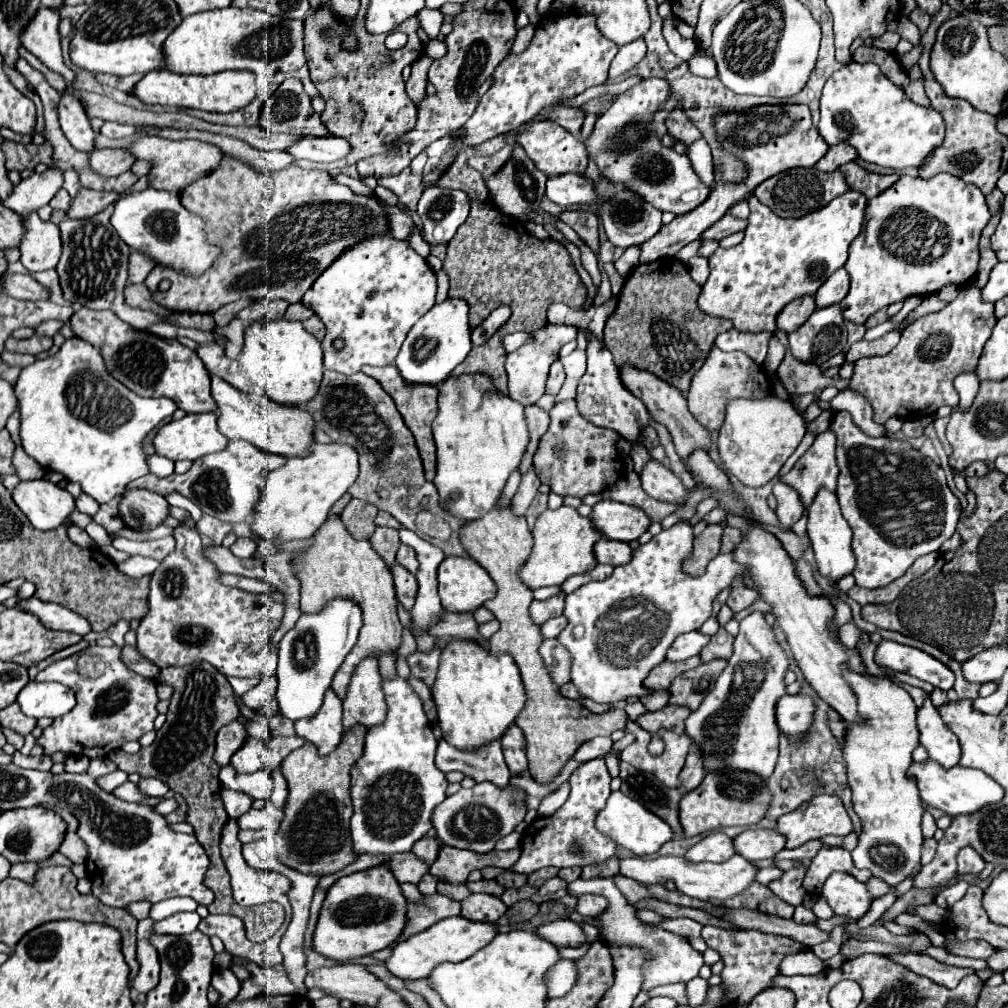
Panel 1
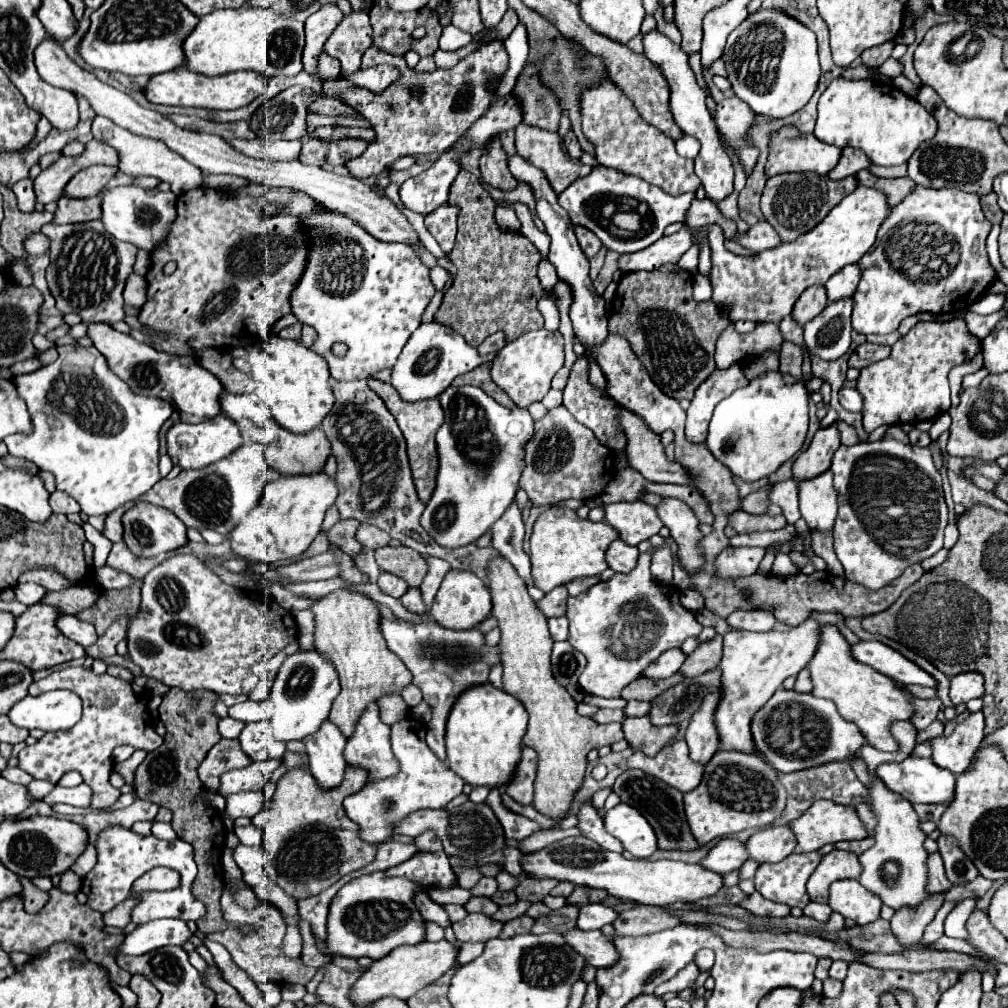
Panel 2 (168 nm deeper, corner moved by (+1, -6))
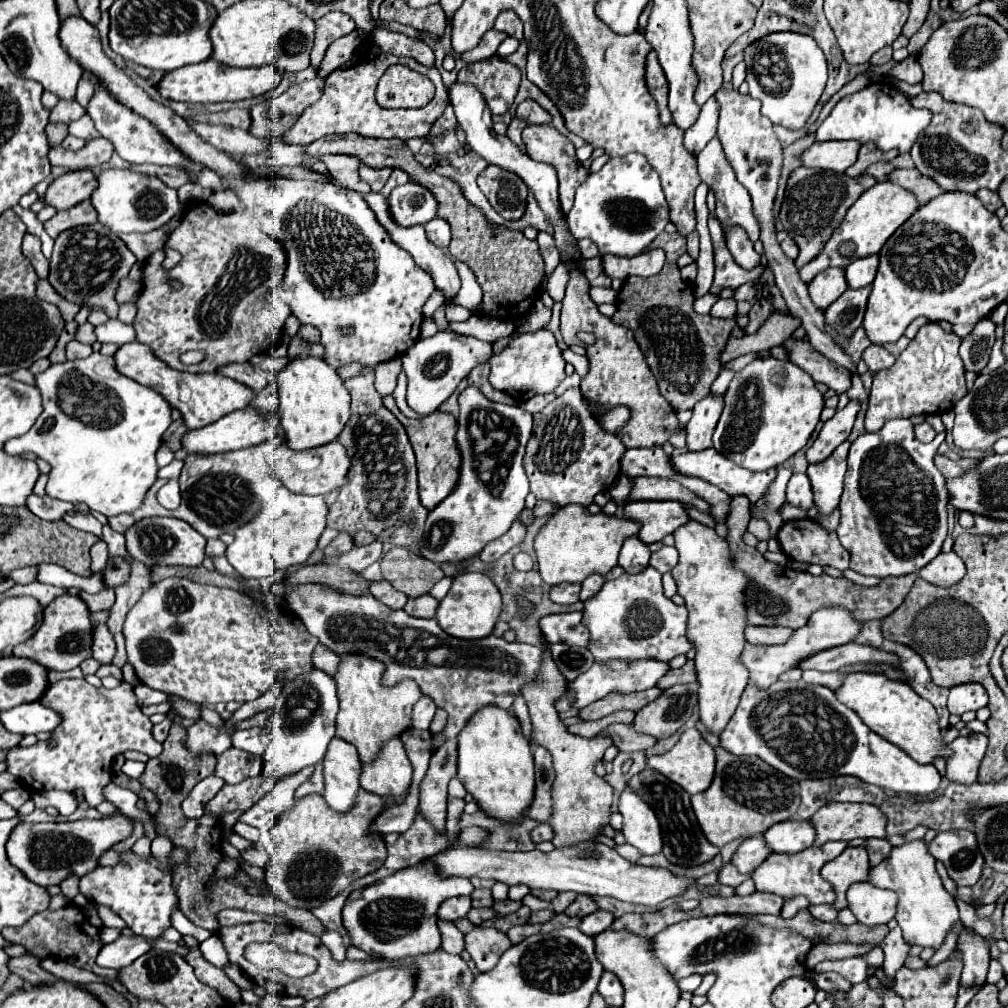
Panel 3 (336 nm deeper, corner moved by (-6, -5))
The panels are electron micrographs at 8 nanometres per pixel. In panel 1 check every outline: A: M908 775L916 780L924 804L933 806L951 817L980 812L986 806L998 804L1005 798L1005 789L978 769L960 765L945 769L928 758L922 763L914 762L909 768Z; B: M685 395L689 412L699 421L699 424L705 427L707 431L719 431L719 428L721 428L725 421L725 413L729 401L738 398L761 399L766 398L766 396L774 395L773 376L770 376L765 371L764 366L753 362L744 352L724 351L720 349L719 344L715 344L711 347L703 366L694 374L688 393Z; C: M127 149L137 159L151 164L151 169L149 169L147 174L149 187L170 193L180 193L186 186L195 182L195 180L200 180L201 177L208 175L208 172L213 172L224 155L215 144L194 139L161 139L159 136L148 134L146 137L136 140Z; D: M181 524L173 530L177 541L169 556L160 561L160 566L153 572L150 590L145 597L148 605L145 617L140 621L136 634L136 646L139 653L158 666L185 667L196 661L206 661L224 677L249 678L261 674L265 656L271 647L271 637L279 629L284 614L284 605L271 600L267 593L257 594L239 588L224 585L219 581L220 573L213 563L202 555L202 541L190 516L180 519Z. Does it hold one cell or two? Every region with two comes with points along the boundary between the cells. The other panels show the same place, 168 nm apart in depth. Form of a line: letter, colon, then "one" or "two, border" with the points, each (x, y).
A: one
B: one
C: one
D: one

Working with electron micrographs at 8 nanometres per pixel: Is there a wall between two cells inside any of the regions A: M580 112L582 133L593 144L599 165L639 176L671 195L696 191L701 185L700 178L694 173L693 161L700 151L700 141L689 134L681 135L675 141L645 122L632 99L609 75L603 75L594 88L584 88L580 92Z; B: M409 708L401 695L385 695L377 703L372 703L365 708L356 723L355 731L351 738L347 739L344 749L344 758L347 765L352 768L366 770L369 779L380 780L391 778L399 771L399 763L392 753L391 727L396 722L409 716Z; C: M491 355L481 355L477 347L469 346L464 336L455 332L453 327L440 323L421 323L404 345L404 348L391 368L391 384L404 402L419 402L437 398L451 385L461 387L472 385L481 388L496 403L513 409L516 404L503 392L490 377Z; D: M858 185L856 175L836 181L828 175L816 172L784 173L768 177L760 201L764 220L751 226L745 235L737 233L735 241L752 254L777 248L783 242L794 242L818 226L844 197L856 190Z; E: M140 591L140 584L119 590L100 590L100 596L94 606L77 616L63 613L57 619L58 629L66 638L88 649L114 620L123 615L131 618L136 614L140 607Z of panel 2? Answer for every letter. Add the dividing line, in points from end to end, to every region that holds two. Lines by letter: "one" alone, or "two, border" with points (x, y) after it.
A: two, border (675, 141), (675, 150), (680, 155), (692, 159)
B: two, border (377, 703), (379, 719), (390, 727)
C: two, border (490, 363), (481, 363), (474, 369), (457, 376), (451, 382), (451, 385)
D: two, border (764, 219), (774, 230), (783, 241)
E: two, border (76, 616), (87, 620), (99, 634)

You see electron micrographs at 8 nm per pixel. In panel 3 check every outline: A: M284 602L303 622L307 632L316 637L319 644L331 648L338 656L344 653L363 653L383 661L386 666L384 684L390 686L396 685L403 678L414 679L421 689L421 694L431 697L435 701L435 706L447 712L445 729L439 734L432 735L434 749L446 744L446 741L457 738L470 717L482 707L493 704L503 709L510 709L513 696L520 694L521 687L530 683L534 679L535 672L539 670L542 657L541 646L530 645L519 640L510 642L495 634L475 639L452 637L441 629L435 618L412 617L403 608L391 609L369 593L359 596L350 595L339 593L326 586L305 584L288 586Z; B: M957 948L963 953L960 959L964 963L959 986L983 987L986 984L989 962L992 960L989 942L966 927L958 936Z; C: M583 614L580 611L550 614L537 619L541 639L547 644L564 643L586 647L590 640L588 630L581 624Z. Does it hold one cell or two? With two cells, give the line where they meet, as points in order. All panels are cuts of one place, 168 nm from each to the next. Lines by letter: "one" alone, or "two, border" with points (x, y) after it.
A: one
B: one
C: one

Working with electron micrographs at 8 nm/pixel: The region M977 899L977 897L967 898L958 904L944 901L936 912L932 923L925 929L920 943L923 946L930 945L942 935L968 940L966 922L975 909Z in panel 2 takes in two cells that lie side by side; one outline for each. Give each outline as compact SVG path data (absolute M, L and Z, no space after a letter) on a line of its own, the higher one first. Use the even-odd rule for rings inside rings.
M972 897L958 904L956 903L956 906L948 914L943 925L945 936L968 940L969 934L968 929L966 929L966 922L975 909L977 899L977 897Z
M944 901L944 903L942 903L942 906L940 906L936 912L936 915L934 916L932 923L930 923L930 925L928 925L928 927L925 929L924 934L920 939L920 943L923 946L932 944L934 941L938 940L938 938L944 935L943 925L945 919L948 914L950 914L952 909L954 909L954 906L956 906L956 903L951 901Z

